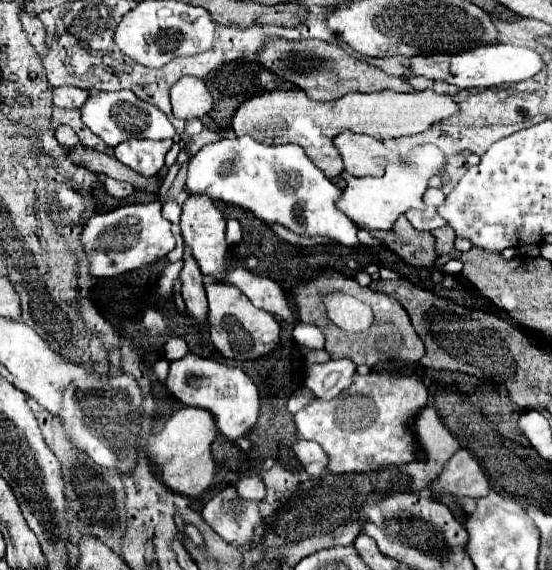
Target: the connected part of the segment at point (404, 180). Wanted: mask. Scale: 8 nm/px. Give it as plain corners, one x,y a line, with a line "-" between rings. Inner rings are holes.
417,145
411,149
407,157
401,157
401,163
389,161
385,165
385,173
381,177
351,177
347,175
347,187
343,189
341,199
337,201
337,207
359,227
369,227
369,229
391,229
395,219
405,213
407,209
421,209
425,207
423,203
423,193
429,185
429,179
435,177
437,173
443,171
447,163
447,155
437,147
437,145

